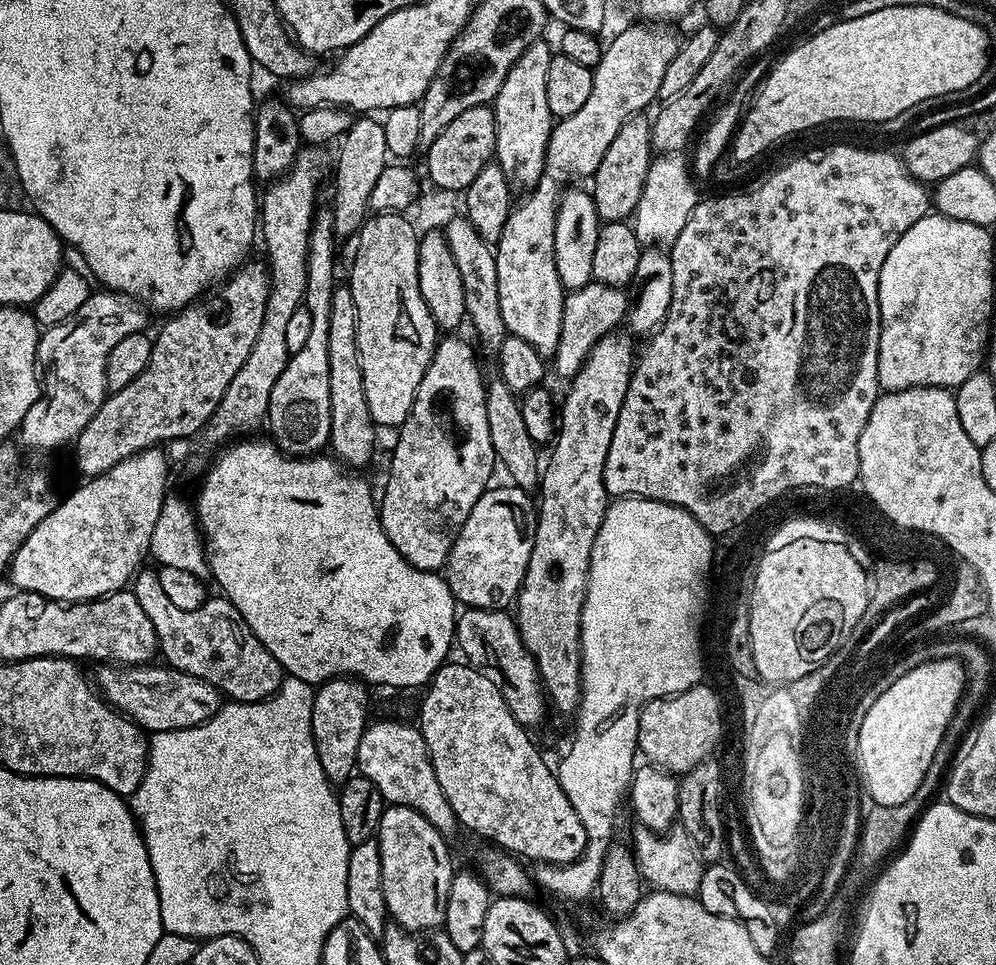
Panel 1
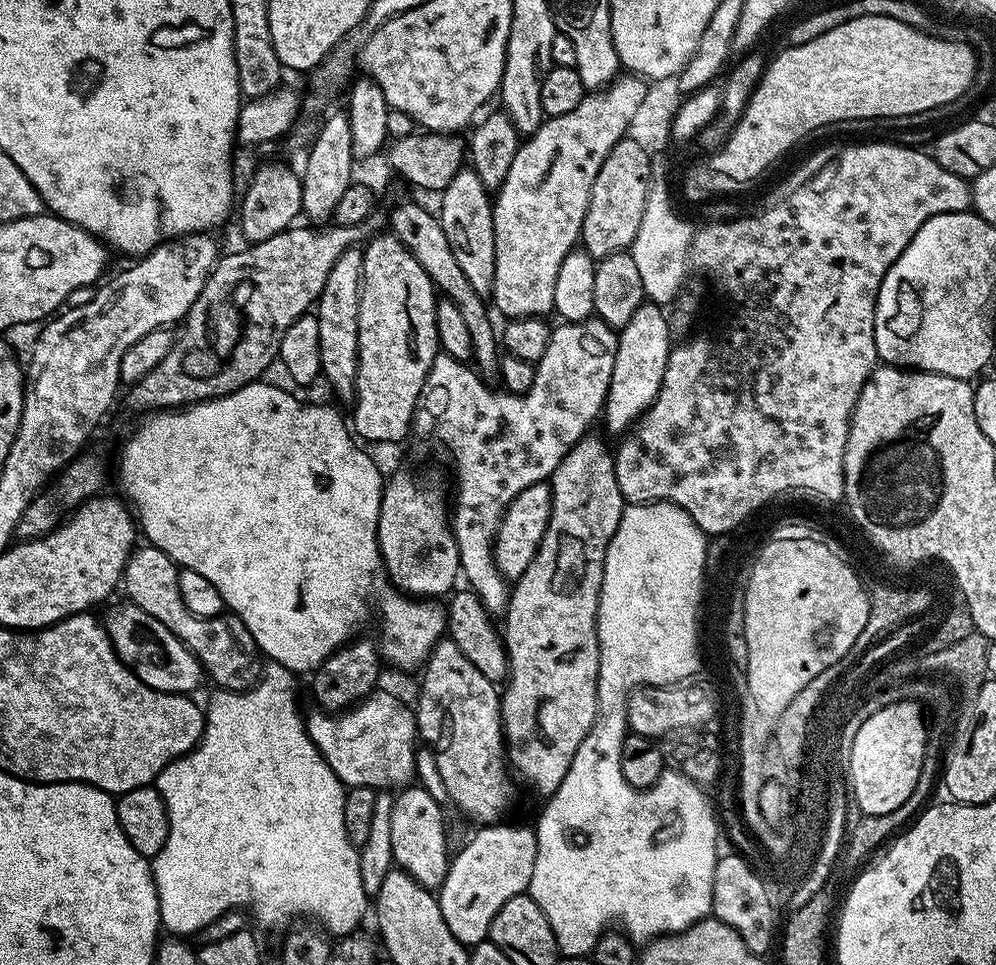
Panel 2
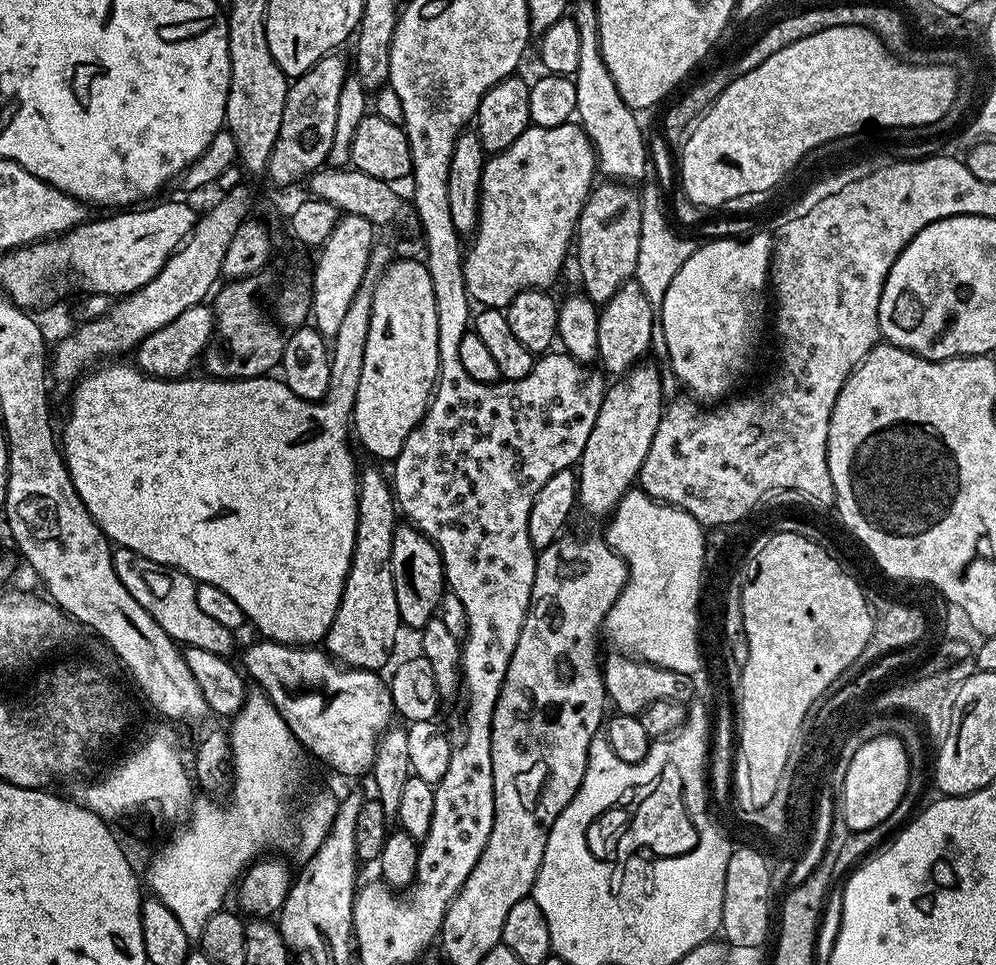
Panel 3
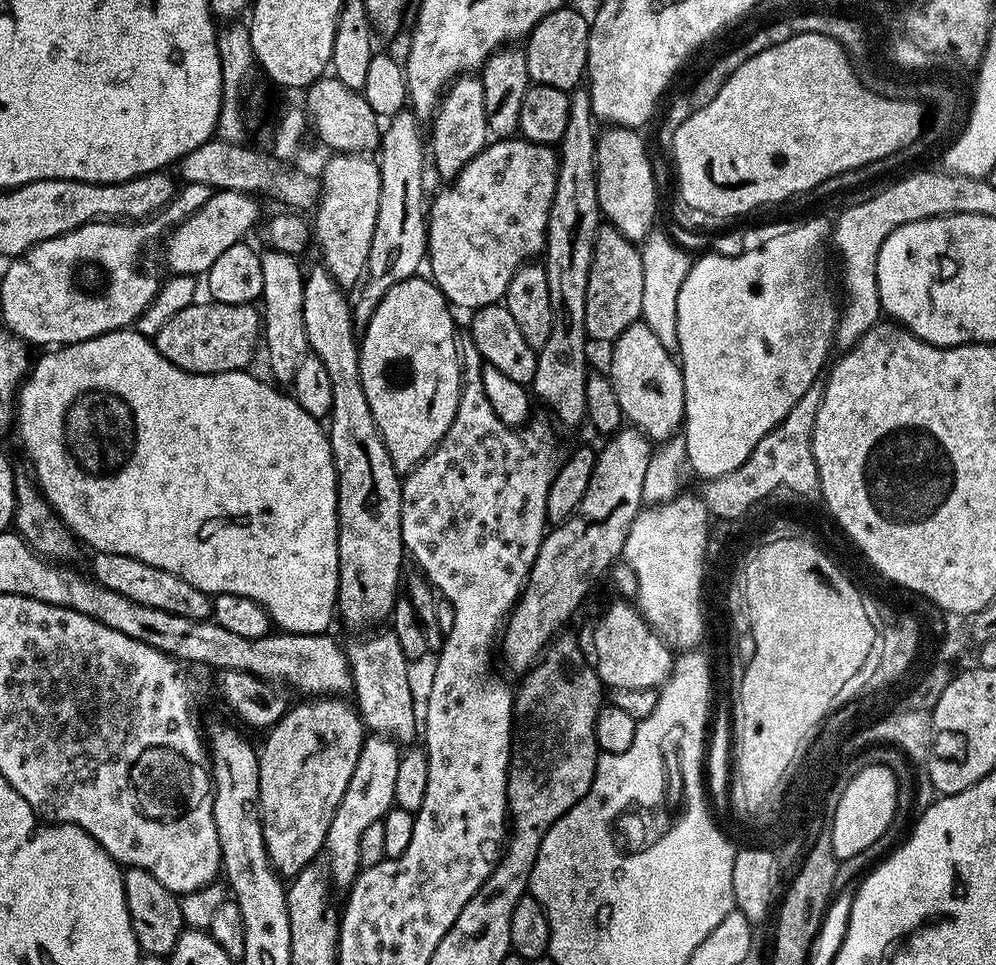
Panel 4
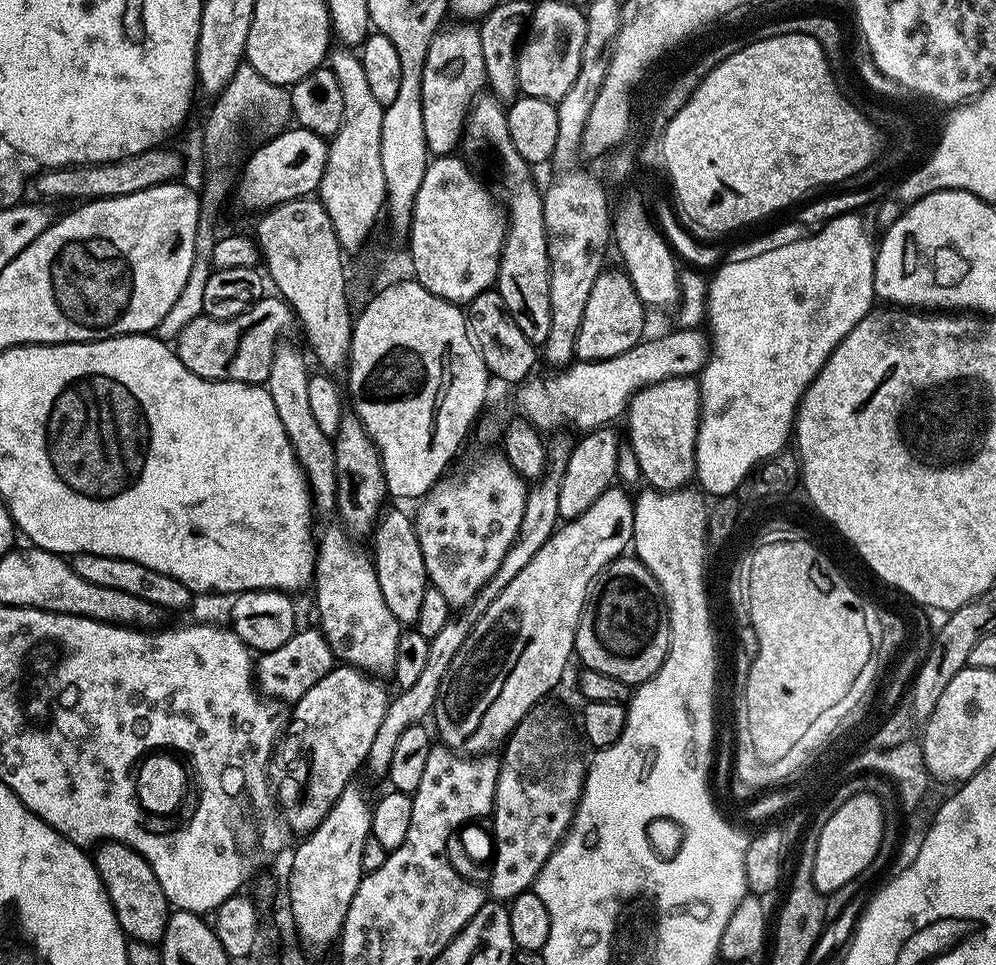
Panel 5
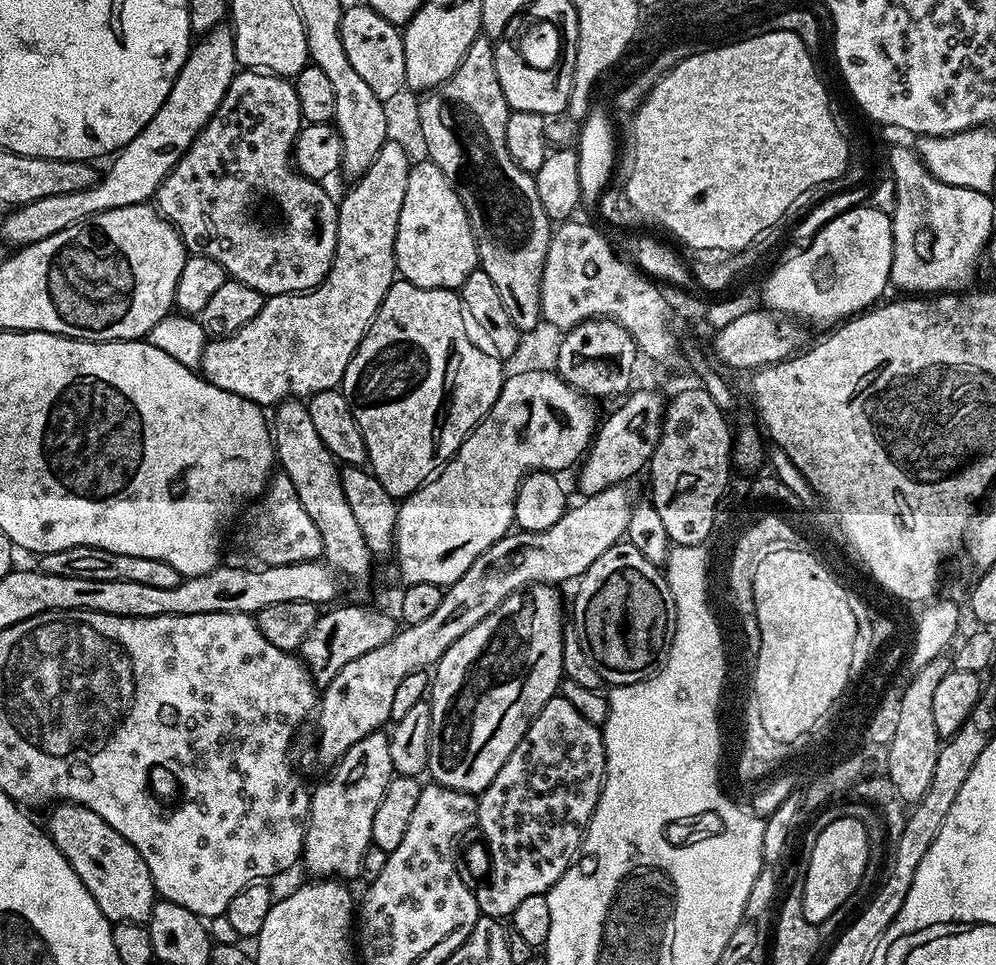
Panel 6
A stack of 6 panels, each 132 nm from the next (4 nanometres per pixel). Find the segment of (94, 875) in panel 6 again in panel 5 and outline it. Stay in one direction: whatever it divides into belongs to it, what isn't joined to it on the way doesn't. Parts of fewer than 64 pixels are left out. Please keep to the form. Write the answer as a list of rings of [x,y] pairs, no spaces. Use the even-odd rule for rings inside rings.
[[[117,840],[101,843],[96,850],[94,863],[125,937],[159,945],[166,930],[170,905],[154,870],[148,865],[146,858],[142,858],[142,854]]]

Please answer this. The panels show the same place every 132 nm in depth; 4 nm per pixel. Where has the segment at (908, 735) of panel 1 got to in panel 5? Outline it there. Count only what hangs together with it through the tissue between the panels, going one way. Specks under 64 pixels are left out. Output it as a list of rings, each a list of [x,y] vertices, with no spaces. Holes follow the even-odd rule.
[[[870,792],[854,793],[847,798],[846,802],[826,821],[826,826],[821,830],[821,837],[818,838],[817,853],[812,863],[812,881],[814,886],[822,894],[831,894],[846,886],[851,880],[856,880],[870,862],[874,862],[874,854],[878,854],[878,846],[884,837],[884,816],[883,806],[879,795]]]

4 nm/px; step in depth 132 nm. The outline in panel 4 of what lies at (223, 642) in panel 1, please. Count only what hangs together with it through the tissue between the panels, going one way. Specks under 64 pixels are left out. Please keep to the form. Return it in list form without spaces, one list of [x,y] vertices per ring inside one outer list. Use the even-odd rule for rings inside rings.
[[[98,552],[91,557],[91,579],[96,583],[130,598],[130,602],[140,602],[142,606],[150,606],[154,610],[168,610],[170,614],[178,614],[191,620],[206,620],[212,614],[212,600],[209,593],[190,586],[190,582],[182,582],[178,574],[170,574],[166,570],[158,570],[158,566],[150,566],[138,558],[130,558],[126,554],[110,554]]]

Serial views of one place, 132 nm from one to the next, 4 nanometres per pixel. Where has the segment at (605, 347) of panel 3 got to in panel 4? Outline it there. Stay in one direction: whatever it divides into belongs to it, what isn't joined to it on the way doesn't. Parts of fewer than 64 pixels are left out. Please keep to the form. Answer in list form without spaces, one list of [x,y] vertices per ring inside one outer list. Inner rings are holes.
[[[642,322],[631,324],[622,334],[611,341],[612,361],[608,364],[606,375],[612,381],[614,398],[618,398],[618,406],[622,410],[625,421],[631,427],[638,429],[652,442],[671,441],[672,435],[681,431],[684,422],[684,375],[680,373],[680,365],[674,359],[673,353],[658,342],[658,338],[651,332],[650,326]]]

